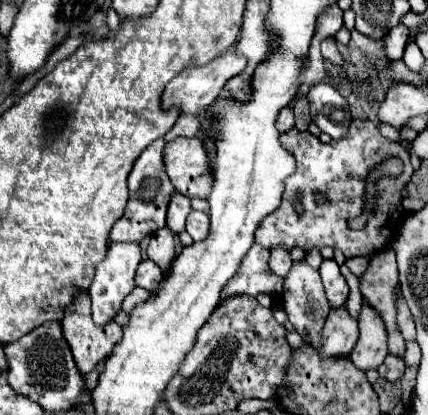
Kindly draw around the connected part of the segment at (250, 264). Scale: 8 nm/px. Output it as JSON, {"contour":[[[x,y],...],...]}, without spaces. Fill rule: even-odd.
{"contour":[[[252,245],[252,249],[244,255],[240,269],[236,271],[236,277],[232,277],[222,293],[220,301],[226,301],[236,295],[250,295],[256,297],[260,293],[266,293],[270,297],[278,297],[282,293],[282,277],[268,273],[268,257],[270,251],[262,245]]]}

